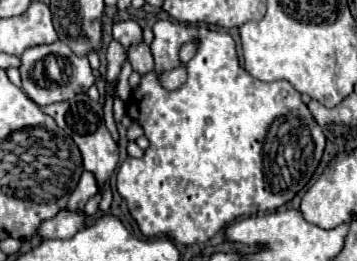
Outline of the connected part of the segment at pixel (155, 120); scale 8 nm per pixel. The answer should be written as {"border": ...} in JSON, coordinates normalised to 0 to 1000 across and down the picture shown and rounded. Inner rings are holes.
{"border":[[[440,80],[429,103],[434,149],[423,165],[423,203],[434,218],[434,272],[412,280],[395,295],[395,326],[367,356],[361,402],[356,402],[356,433],[361,448],[373,448],[378,464],[395,471],[406,525],[417,533],[417,571],[406,579],[406,594],[395,609],[350,609],[328,655],[328,732],[333,747],[356,770],[356,793],[373,824],[373,839],[384,847],[395,893],[417,916],[434,908],[473,908],[490,916],[496,931],[513,939],[541,939],[541,931],[574,931],[585,923],[613,877],[625,877],[630,862],[653,854],[664,831],[692,831],[692,824],[714,824],[714,816],[748,816],[748,808],[770,808],[782,793],[793,793],[798,778],[810,778],[877,678],[899,602],[905,602],[905,571],[910,571],[910,517],[899,502],[899,487],[888,479],[888,464],[877,456],[871,425],[860,418],[860,402],[843,387],[843,364],[804,318],[804,310],[765,310],[765,318],[742,318],[725,310],[714,295],[703,295],[664,226],[664,195],[658,195],[658,157],[647,149],[641,126],[630,119],[608,119],[608,111],[585,111],[574,96],[513,96],[513,88],[490,88],[490,80]],[[518,165],[552,165],[552,203],[546,218],[524,241],[524,310],[513,333],[473,349],[445,318],[445,287],[462,272],[479,272],[490,257],[501,257],[501,188]]]}

